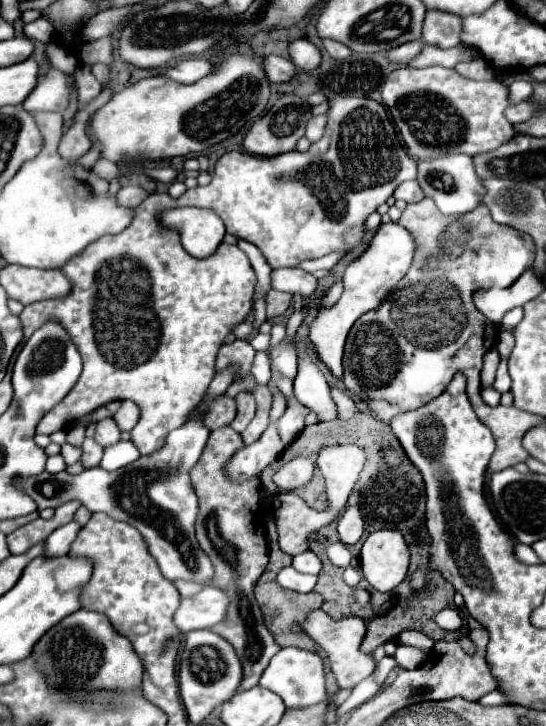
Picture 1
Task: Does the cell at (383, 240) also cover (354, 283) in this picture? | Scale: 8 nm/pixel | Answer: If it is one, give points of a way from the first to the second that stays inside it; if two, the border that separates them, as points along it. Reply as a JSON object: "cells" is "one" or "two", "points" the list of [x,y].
{"cells":"one","points":[[367,262]]}

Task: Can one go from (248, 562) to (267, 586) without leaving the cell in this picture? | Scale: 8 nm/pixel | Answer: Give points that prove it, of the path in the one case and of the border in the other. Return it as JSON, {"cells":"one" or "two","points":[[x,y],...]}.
{"cells":"two","points":[[267,538],[270,560],[267,569],[263,572],[261,578],[258,579],[257,585],[254,585],[254,595],[262,612],[264,625],[282,649]]}

